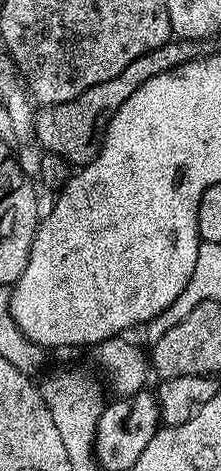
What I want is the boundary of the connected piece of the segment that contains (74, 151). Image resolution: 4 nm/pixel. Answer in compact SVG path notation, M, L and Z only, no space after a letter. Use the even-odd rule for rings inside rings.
M172 37L160 49L152 49L152 53L144 53L144 57L136 57L128 69L116 73L116 77L108 77L108 81L100 81L100 85L92 85L78 99L64 101L55 107L42 107L34 116L34 137L37 146L43 152L58 155L75 168L81 169L98 155L102 148L102 133L110 123L111 117L118 112L120 105L140 89L146 81L160 73L168 73L168 69L176 69L190 59L199 58L199 44L193 39Z

